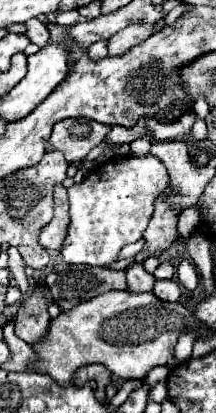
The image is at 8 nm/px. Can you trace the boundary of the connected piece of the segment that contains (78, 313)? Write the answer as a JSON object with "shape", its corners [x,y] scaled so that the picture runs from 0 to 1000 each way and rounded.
{"shape":[[[500,705],[333,743],[324,753],[287,753],[259,772],[241,772],[213,816],[148,835],[176,864],[148,889],[176,903],[231,908],[269,932],[324,932],[343,898],[417,879],[472,879],[509,893],[509,903],[565,918],[657,918],[722,884],[806,889],[815,884],[806,840],[815,840],[824,816],[917,787],[926,777],[898,768],[898,758],[833,734],[731,729],[731,719],[713,719],[704,709],[630,714],[630,709],[583,709],[583,705]]]}

